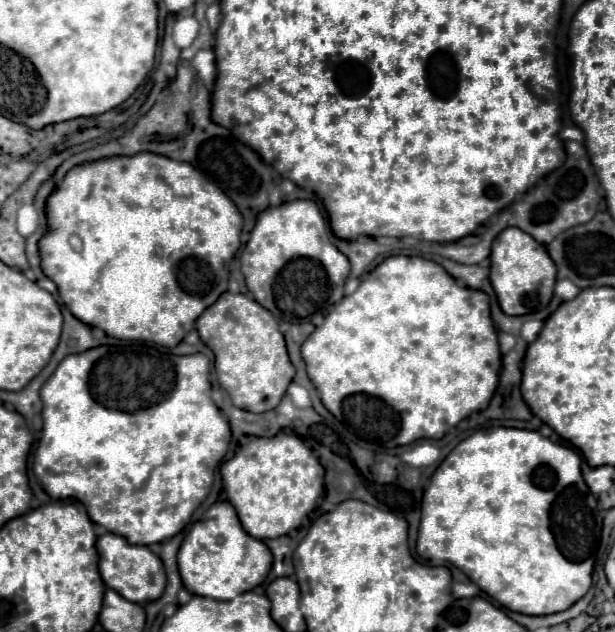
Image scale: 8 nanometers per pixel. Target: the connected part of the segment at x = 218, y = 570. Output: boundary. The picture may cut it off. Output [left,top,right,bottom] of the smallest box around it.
[178,501,272,601]

